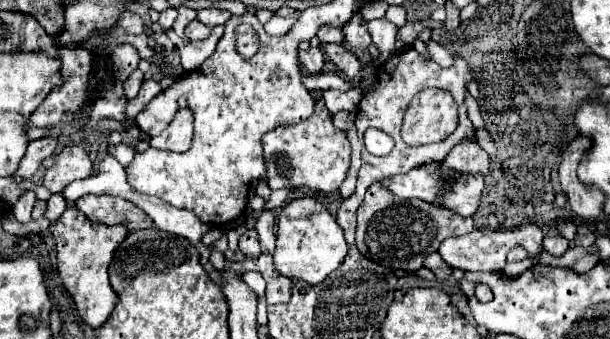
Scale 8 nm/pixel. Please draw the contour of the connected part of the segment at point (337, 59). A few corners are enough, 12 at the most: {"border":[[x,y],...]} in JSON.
{"border":[[336,44],[322,50],[346,78],[358,76],[360,62]]}

